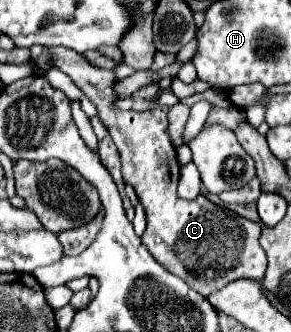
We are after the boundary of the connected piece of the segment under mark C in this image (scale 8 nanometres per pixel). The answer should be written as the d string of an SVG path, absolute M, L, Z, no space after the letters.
M50 48L50 52L54 66L68 74L72 82L94 102L104 128L110 132L120 152L124 182L136 190L138 200L146 210L148 226L142 234L142 244L148 252L168 272L180 276L202 296L208 296L238 278L262 282L266 272L266 254L258 244L262 230L260 224L212 204L202 194L196 200L182 200L176 194L180 166L176 160L176 148L168 136L166 112L160 108L146 112L118 110L114 106L118 100L118 96L114 96L114 70L96 68L82 54L70 48Z

